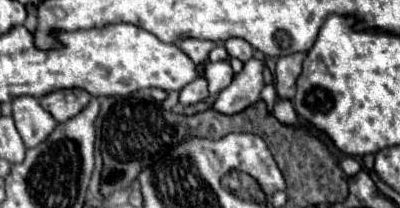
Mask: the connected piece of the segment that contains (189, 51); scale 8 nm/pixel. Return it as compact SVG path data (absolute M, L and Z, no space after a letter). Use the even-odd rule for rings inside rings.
M182 39L178 43L178 47L194 61L194 65L204 65L206 55L210 53L210 49L214 47L214 41L202 41L202 39Z

